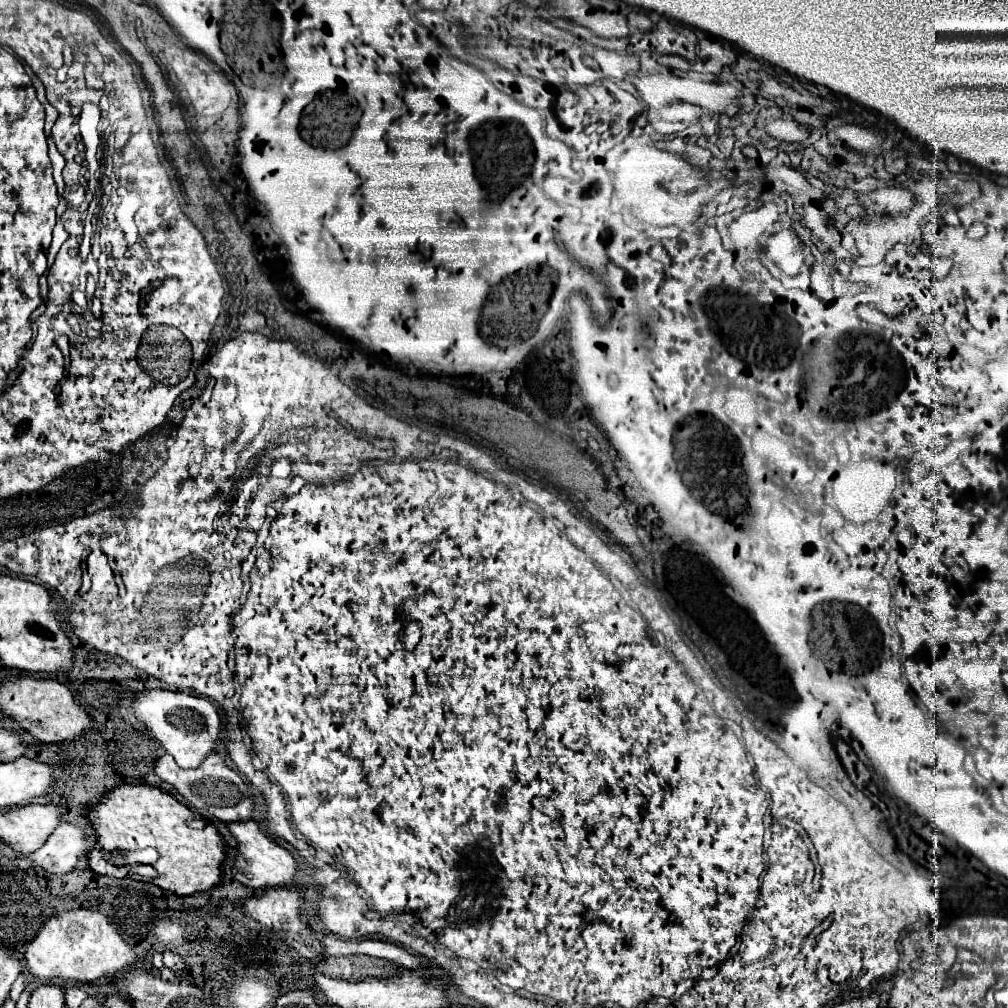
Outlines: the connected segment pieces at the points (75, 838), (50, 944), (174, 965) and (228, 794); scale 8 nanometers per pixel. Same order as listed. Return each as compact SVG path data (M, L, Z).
M63 823L49 835L45 845L29 857L33 865L43 871L51 875L65 875L81 857L87 855L89 849L93 849L93 835L83 835L75 825Z
M75 909L47 921L39 935L29 943L25 961L29 975L33 975L33 981L37 983L55 983L57 979L91 983L101 977L113 977L117 971L133 965L137 955L125 945L107 915L89 909Z
M165 951L165 953L163 953L163 963L165 963L165 967L171 969L173 973L185 971L185 963L183 963L181 957L179 957L177 953L173 953L173 951Z
M167 753L161 755L155 761L155 775L163 781L169 783L187 803L191 809L195 809L197 813L205 813L211 815L219 821L247 821L253 817L253 809L255 809L255 799L251 795L251 791L247 789L247 783L239 779L239 773L231 767L227 767L223 763L223 759L215 753L211 753L211 757L205 757L205 763L201 763L197 769L181 769L173 757L169 757Z

